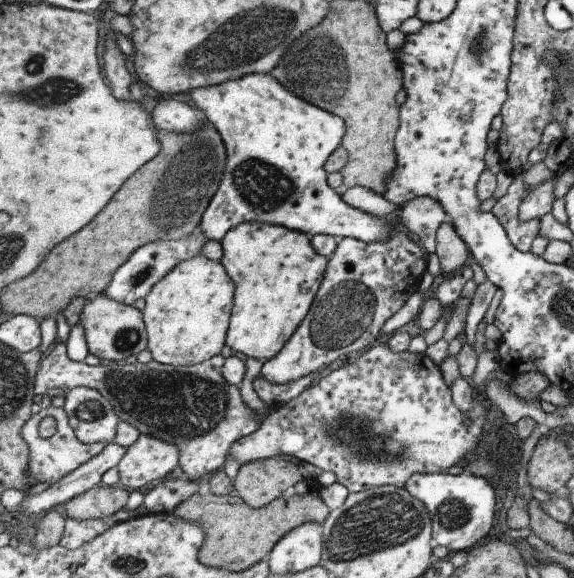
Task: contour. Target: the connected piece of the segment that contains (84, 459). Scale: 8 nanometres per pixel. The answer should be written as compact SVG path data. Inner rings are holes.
M46 407L39 413L33 415L32 419L24 425L24 439L27 440L28 446L31 448L30 465L28 465L28 473L40 479L40 482L48 481L49 485L53 482L59 482L64 478L64 475L72 474L72 471L78 467L84 466L96 456L103 454L107 448L105 443L84 444L78 440L75 435L75 428L70 424L69 414L62 407ZM52 416L57 422L57 432L50 438L44 439L38 433L38 427L42 423L44 417Z

